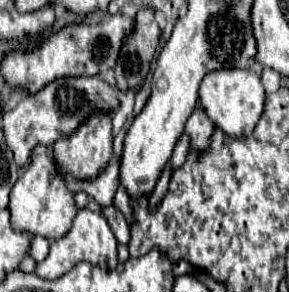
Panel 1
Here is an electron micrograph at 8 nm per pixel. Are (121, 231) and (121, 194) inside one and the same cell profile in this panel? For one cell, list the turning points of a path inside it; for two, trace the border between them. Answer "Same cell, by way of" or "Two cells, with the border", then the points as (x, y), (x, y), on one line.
Two cells, with the border (113, 205), (119, 210), (121, 210), (129, 226), (131, 226)

